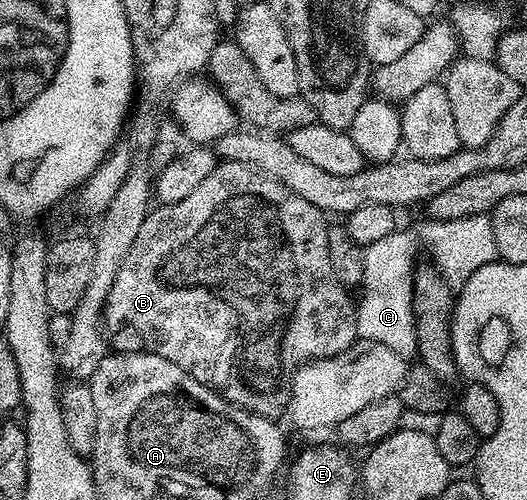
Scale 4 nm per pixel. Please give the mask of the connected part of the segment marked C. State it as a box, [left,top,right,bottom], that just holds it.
[356,231,417,358]

